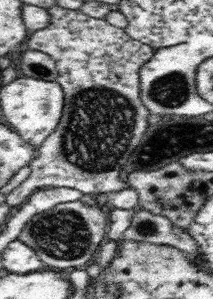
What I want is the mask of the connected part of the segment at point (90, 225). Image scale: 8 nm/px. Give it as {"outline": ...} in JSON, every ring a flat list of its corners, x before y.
{"outline":[[78,201,58,203,48,211,34,215,18,235,38,254,38,257,47,265,47,269,69,271,74,268,84,268,98,252,98,247,104,239,109,219,106,218,103,207,88,205]]}

